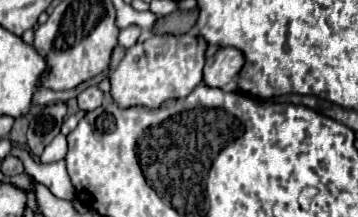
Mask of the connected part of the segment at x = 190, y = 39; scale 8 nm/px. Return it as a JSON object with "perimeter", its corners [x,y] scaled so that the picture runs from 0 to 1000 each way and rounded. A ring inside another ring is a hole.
{"perimeter":[[[536,147],[508,166],[430,157],[397,203],[374,203],[352,230],[335,304],[307,341],[307,433],[335,498],[408,488],[441,498],[464,461],[525,442],[564,378],[575,194]]]}

